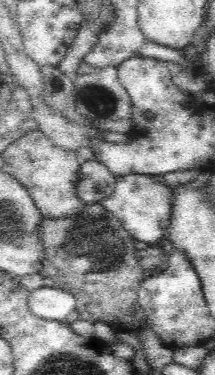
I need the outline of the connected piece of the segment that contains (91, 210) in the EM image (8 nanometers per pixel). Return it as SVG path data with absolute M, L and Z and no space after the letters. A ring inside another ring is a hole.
M90 204L82 208L76 216L62 218L62 220L50 220L44 218L40 224L40 242L44 248L44 258L42 258L42 268L40 274L44 276L44 286L48 288L58 288L64 292L70 292L76 296L76 312L90 312L98 322L106 322L118 332L130 332L132 336L138 338L140 332L150 330L148 318L144 308L138 302L138 288L150 276L152 272L142 268L136 256L134 242L136 238L130 236L118 218L104 208L104 204Z

